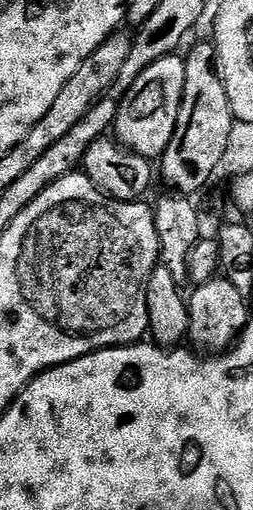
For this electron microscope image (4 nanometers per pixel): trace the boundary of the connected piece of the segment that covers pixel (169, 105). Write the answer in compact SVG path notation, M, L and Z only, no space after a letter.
M175 54L160 58L160 62L152 62L152 66L148 66L148 70L144 70L140 78L132 82L119 103L118 117L112 129L122 147L151 162L157 161L164 150L168 150L168 142L172 142L172 134L176 134L176 118L180 118L185 73L185 59Z

